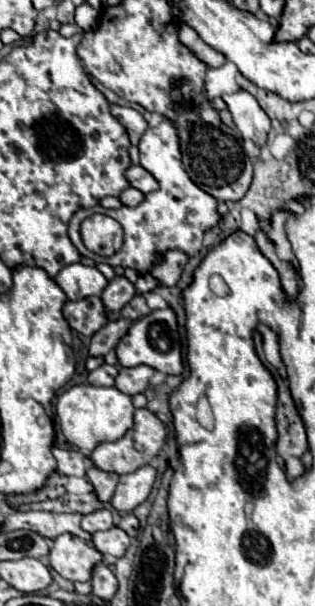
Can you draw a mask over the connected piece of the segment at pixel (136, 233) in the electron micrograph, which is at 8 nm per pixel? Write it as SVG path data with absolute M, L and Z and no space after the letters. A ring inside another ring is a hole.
M165 119L155 129L147 129L139 141L141 151L141 167L145 167L159 183L159 189L153 193L147 193L145 199L137 207L121 207L121 209L103 209L101 205L79 209L71 221L69 221L69 239L77 247L77 251L85 257L91 257L95 263L107 263L111 267L131 267L137 273L149 273L155 265L157 255L165 255L171 249L179 249L187 253L189 257L197 255L201 249L201 241L207 229L215 227L219 223L217 213L217 201L209 193L203 193L185 173L181 165L181 149L179 149L179 135L173 121ZM93 213L103 213L113 219L117 219L125 231L125 241L119 253L110 257L102 257L85 249L85 245L79 239L79 225L85 217Z

